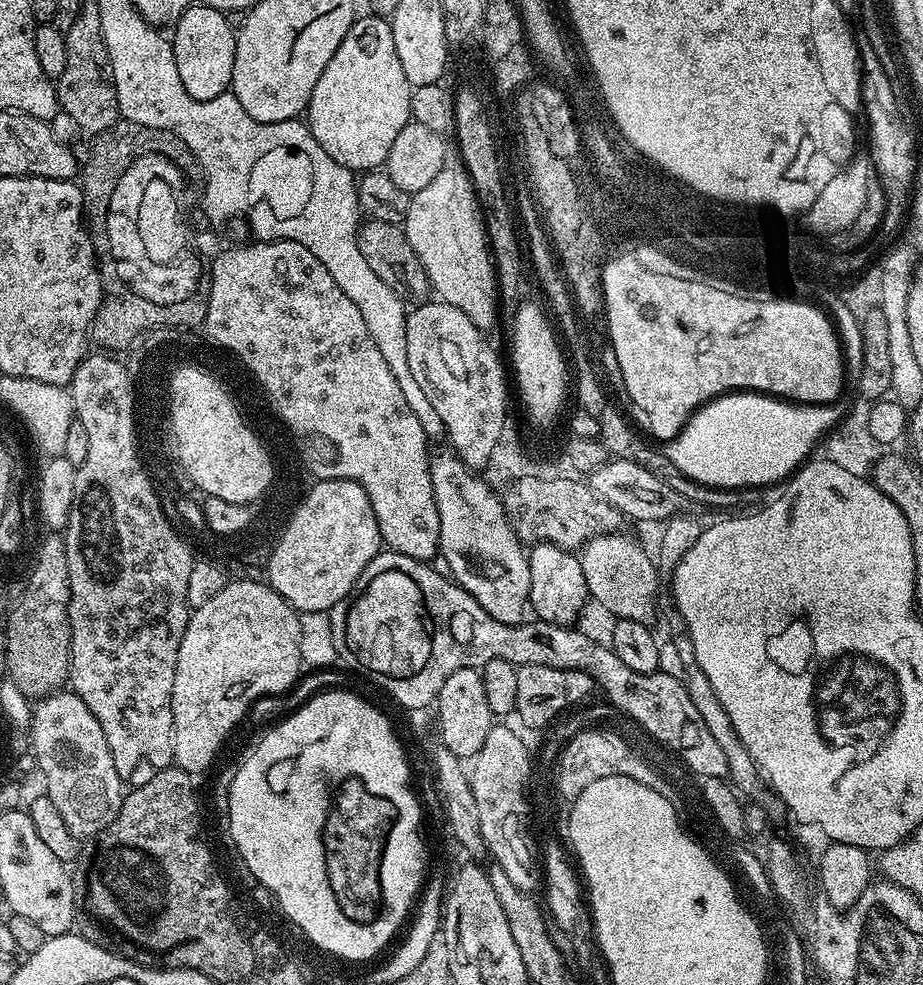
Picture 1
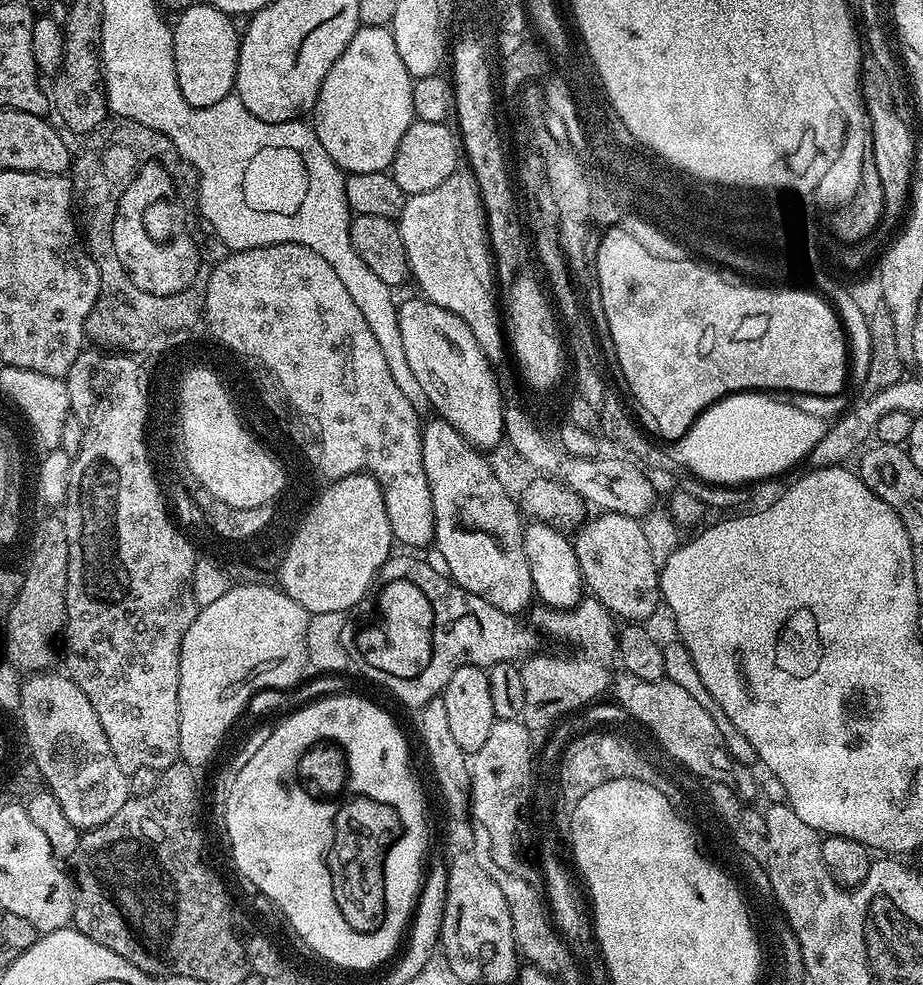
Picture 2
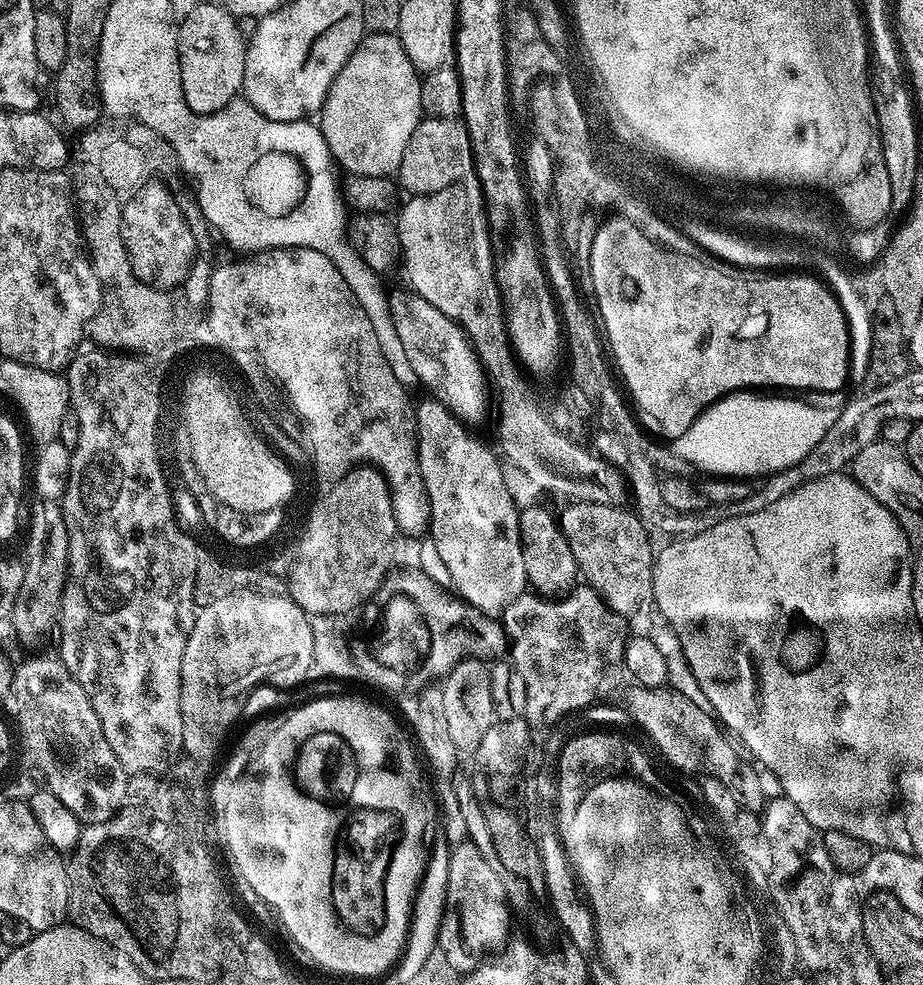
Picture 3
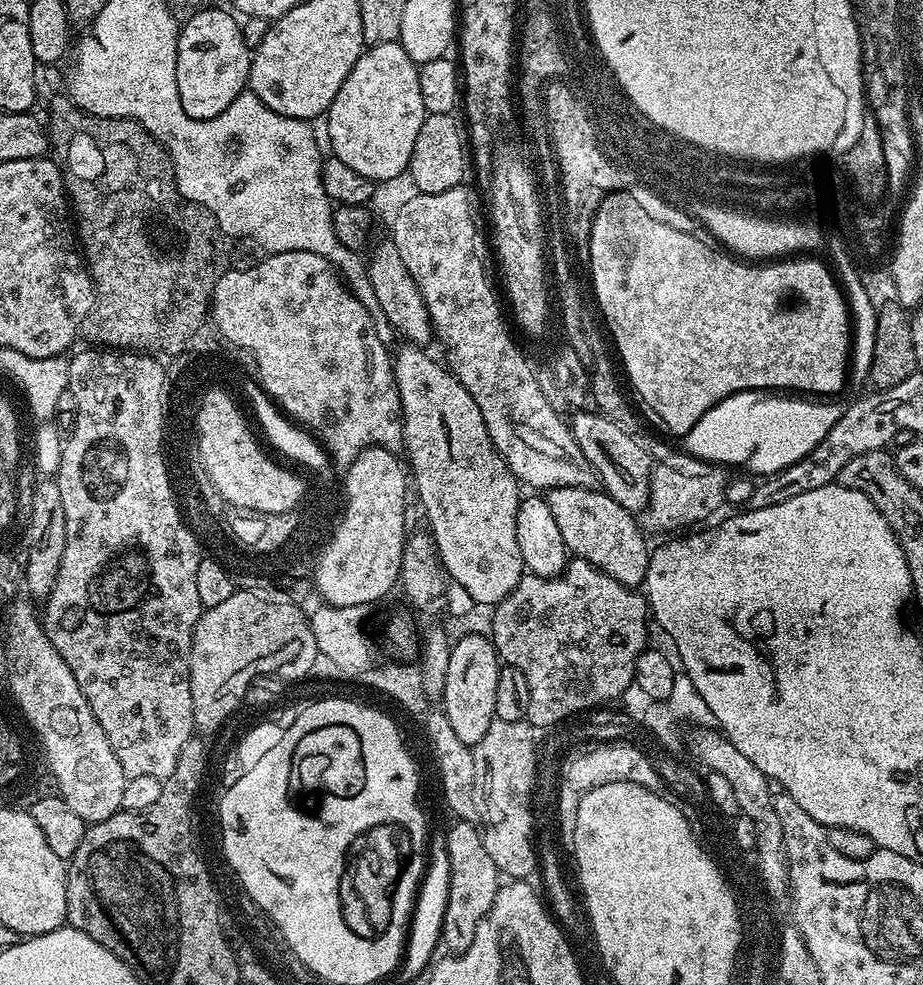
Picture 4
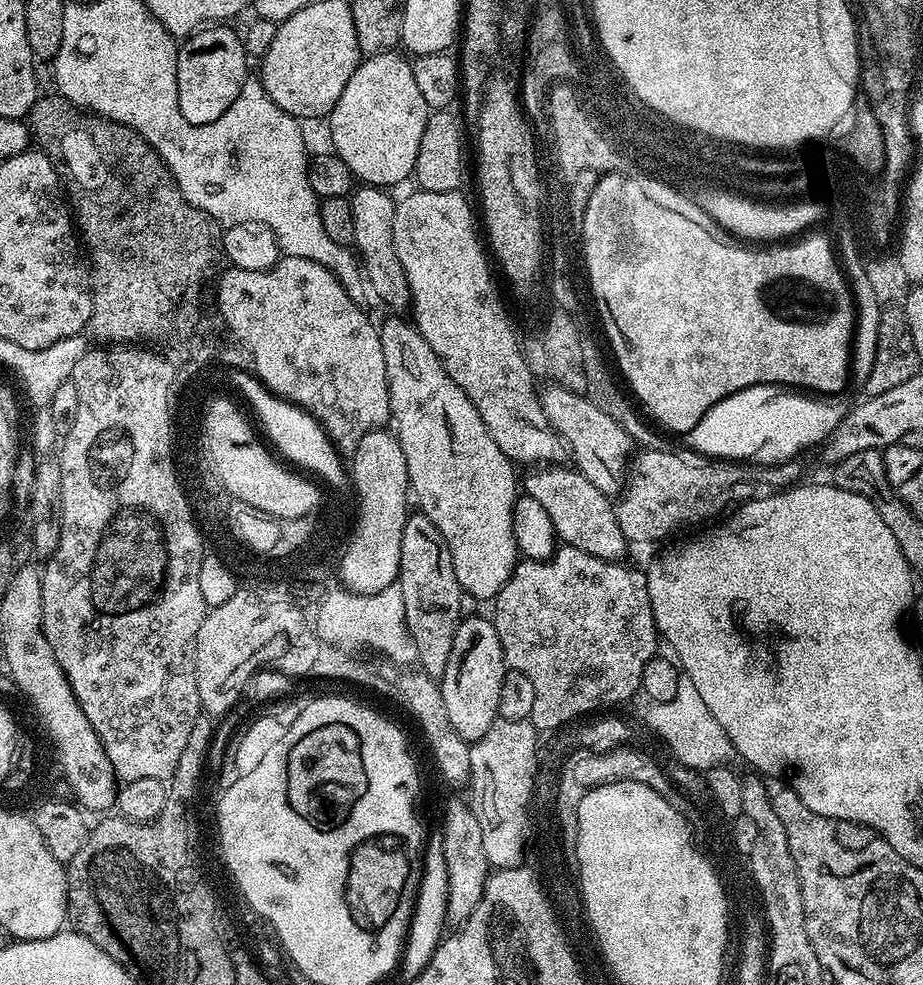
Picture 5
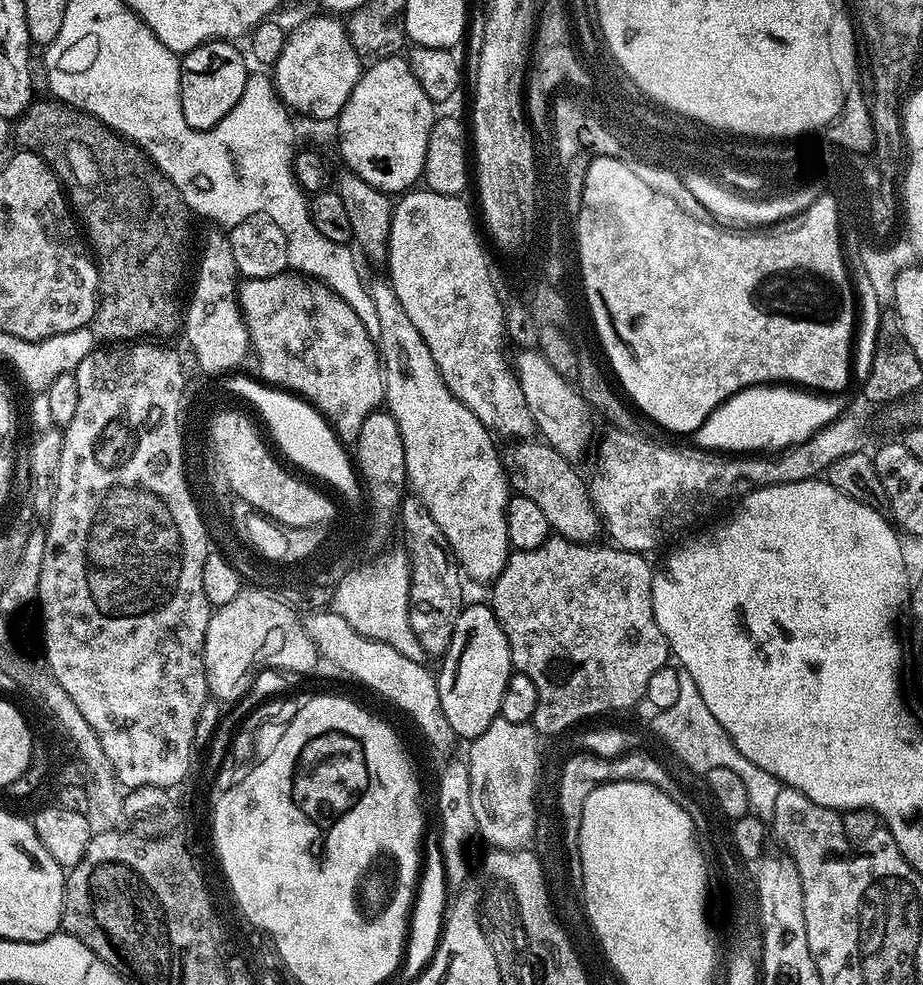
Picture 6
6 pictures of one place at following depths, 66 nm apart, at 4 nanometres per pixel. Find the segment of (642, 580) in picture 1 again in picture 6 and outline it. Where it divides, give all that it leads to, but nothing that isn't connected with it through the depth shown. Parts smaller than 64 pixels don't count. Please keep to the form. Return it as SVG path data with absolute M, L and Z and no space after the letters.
M532 440L516 442L509 452L503 453L504 471L508 483L519 495L530 498L546 514L549 529L555 535L564 536L579 544L591 544L602 532L600 513L592 503L592 494L586 480L580 477L580 472L573 461L567 460L558 450L550 445Z

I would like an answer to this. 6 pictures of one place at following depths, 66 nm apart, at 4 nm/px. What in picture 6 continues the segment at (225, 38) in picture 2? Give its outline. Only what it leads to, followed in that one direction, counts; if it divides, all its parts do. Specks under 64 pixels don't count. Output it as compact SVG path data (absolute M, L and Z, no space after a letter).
M207 40L194 50L183 53L180 60L180 97L182 98L182 114L191 128L204 132L213 128L242 98L246 90L246 78L250 71L244 65L245 53L236 49L235 43L226 40Z

